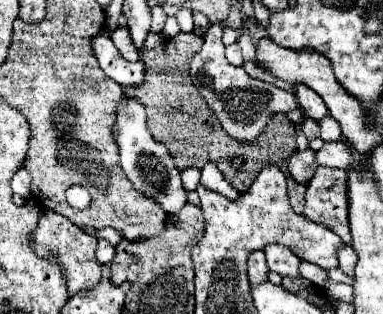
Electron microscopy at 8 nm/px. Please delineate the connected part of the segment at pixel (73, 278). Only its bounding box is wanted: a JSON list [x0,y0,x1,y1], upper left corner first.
[31,208,103,294]

